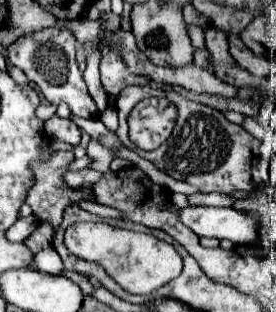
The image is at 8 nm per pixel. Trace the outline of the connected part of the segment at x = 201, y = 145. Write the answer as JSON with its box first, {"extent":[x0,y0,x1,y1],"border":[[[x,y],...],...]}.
{"extent":[117,87,259,193],"border":[[[127,87],[119,97],[117,97],[117,113],[119,113],[119,129],[117,135],[121,143],[129,149],[133,149],[139,157],[151,161],[157,169],[165,171],[173,179],[185,181],[193,187],[197,187],[203,193],[209,191],[219,191],[219,193],[233,193],[233,191],[253,191],[255,189],[255,179],[253,179],[253,165],[259,155],[255,139],[241,127],[229,123],[223,113],[213,111],[211,107],[205,107],[195,101],[187,101],[181,95],[175,93],[165,93],[175,105],[177,105],[177,123],[171,133],[171,137],[161,145],[157,151],[145,153],[143,149],[131,145],[127,137],[127,115],[135,107],[135,103],[147,99],[153,93],[149,87]]]}

